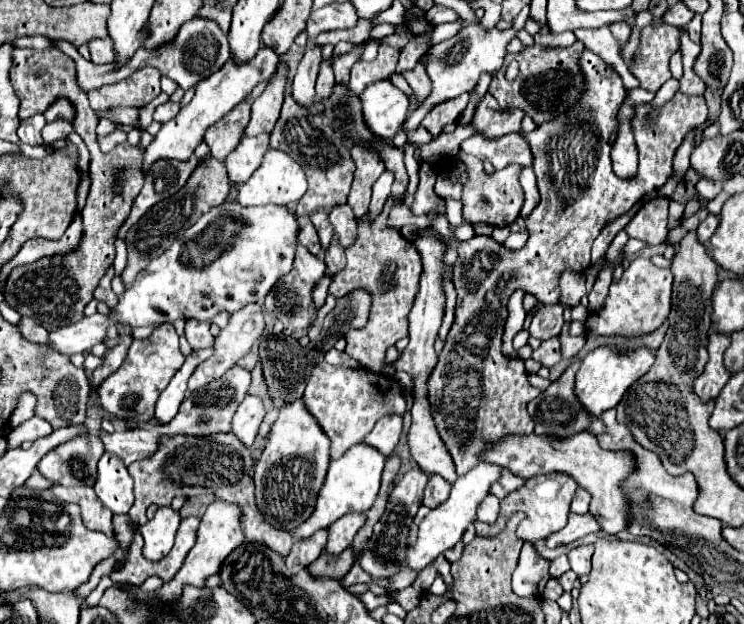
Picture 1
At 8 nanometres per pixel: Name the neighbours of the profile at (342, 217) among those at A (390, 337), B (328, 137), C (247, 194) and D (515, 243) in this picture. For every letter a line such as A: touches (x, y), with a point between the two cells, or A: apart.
A: touches (355, 233)
B: touches (336, 205)
C: apart
D: apart

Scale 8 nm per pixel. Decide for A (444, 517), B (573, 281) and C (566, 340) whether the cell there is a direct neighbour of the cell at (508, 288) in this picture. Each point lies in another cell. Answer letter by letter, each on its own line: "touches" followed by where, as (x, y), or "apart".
A: touches (470, 469)
B: touches (559, 280)
C: apart

